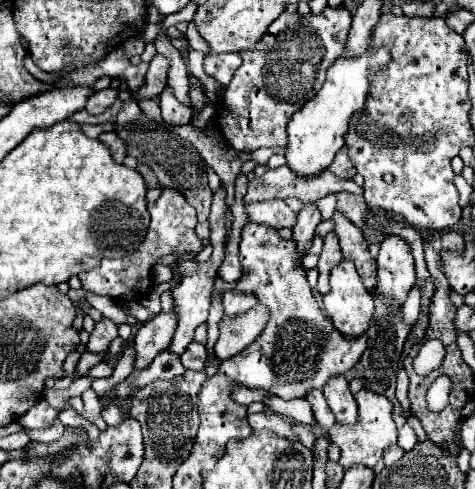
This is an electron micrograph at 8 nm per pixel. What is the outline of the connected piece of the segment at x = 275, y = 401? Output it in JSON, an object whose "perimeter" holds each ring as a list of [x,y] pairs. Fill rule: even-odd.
{"perimeter":[[[276,395],[266,397],[264,405],[268,409],[272,409],[274,413],[282,415],[288,421],[294,423],[302,423],[302,425],[316,425],[314,417],[312,417],[312,409],[308,409],[308,401],[306,399],[292,399],[292,401],[284,401]]]}

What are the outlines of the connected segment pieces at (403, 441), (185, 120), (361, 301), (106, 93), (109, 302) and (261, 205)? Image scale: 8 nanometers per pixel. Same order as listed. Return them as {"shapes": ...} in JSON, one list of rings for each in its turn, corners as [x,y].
{"shapes":[[[[400,427],[398,429],[398,445],[402,447],[402,449],[406,449],[406,451],[410,451],[414,445],[418,443],[418,439],[416,439],[416,433],[412,431],[412,427]]],[[[166,87],[164,93],[160,95],[160,109],[162,109],[162,119],[168,125],[188,125],[192,119],[192,109],[174,97],[172,87]]],[[[342,257],[342,261],[332,269],[330,273],[330,293],[324,295],[324,309],[328,317],[332,319],[334,327],[340,329],[344,335],[360,335],[368,329],[368,323],[374,313],[374,301],[370,293],[364,289],[364,283],[356,271],[356,265],[352,259]]],[[[112,87],[94,93],[94,95],[88,99],[86,111],[88,111],[90,115],[102,115],[102,113],[118,99],[118,93],[120,93],[120,91],[118,91],[118,89],[112,89]]],[[[70,289],[68,291],[68,297],[70,297],[72,301],[80,301],[80,299],[87,300],[90,306],[97,309],[103,317],[112,319],[115,323],[136,324],[136,319],[130,315],[128,316],[116,300],[111,297],[88,293],[83,289]]],[[[280,199],[280,201],[258,201],[246,207],[250,221],[264,223],[272,229],[292,229],[296,225],[296,213]]]]}

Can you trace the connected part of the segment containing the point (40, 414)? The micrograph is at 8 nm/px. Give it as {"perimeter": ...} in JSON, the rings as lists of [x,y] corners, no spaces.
{"perimeter":[[[40,399],[28,413],[24,413],[18,423],[24,427],[24,429],[48,429],[54,425],[58,417],[58,411],[54,407],[48,405],[48,401]]]}

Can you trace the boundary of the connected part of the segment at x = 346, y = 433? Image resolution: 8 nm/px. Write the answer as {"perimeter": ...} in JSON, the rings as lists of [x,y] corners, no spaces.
{"perimeter":[[[362,389],[360,393],[356,393],[356,403],[358,403],[358,413],[360,419],[354,427],[340,427],[338,423],[330,429],[330,441],[336,443],[342,451],[340,455],[340,465],[344,469],[348,469],[350,465],[366,465],[366,467],[374,467],[380,459],[386,447],[396,443],[396,425],[392,421],[392,403],[384,397],[384,395],[376,395],[368,389]]]}

